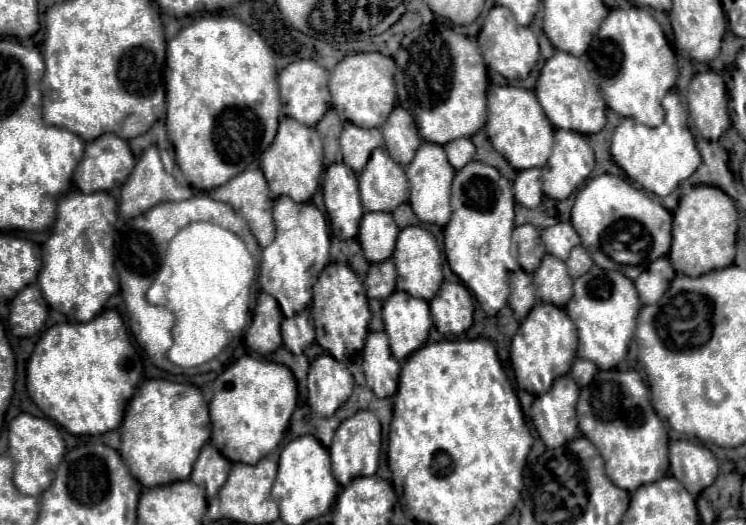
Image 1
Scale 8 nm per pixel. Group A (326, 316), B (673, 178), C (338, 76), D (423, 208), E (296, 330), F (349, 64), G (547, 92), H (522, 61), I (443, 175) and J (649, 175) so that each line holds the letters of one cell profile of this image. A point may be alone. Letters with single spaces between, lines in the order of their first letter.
A
B J
C F
D I
E
G
H

